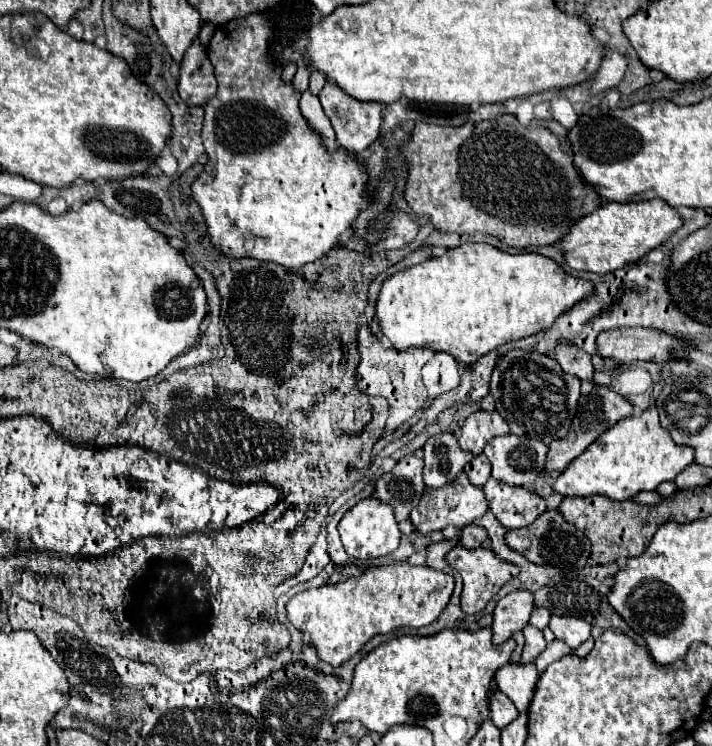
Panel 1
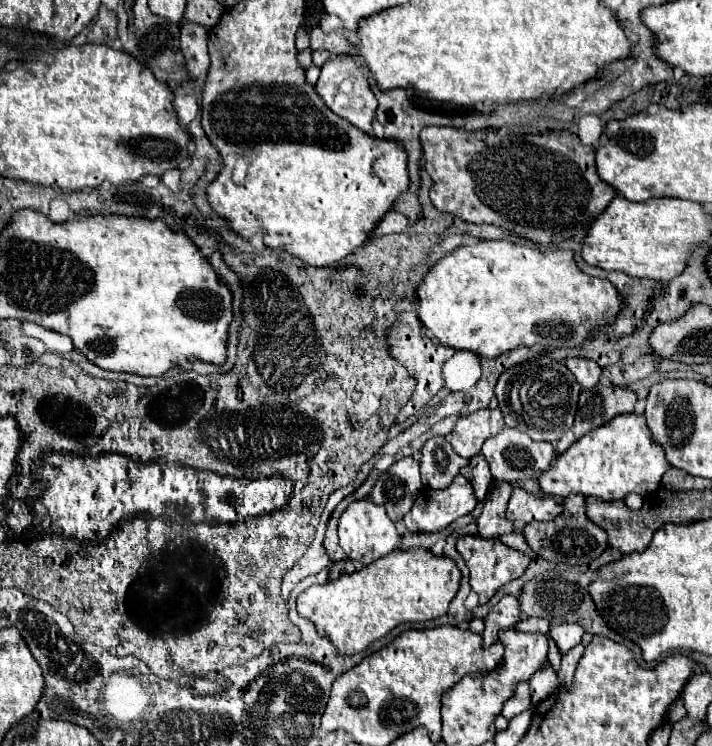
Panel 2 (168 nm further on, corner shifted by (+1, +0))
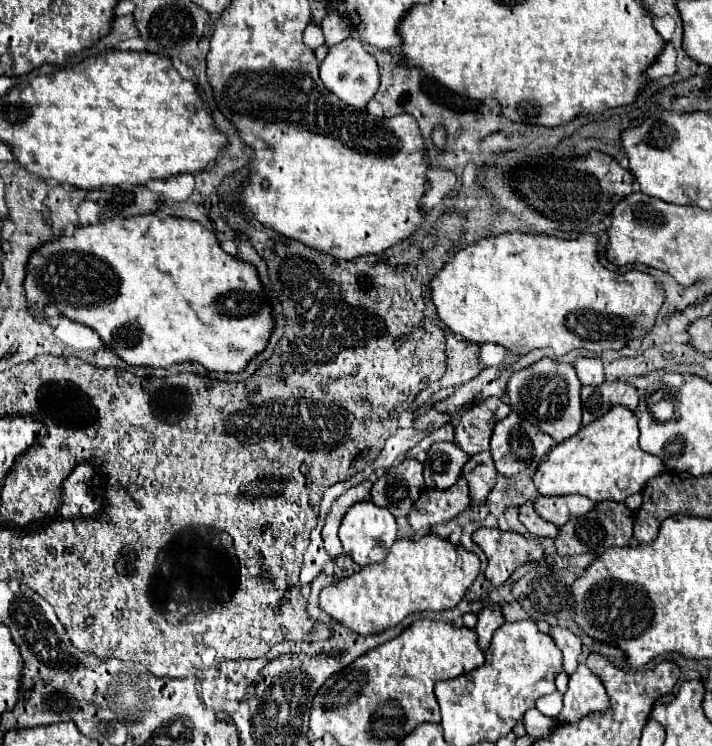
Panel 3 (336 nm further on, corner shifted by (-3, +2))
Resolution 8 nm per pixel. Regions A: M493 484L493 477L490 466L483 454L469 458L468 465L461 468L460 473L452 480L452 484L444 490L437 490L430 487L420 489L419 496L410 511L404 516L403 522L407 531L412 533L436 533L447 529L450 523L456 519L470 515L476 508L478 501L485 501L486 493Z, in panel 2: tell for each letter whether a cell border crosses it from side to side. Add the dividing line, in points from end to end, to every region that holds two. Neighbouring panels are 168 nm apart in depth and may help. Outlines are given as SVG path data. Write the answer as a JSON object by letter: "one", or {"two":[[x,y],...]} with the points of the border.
{"A":{"two":[[458,473],[470,484],[473,495],[478,500]]}}

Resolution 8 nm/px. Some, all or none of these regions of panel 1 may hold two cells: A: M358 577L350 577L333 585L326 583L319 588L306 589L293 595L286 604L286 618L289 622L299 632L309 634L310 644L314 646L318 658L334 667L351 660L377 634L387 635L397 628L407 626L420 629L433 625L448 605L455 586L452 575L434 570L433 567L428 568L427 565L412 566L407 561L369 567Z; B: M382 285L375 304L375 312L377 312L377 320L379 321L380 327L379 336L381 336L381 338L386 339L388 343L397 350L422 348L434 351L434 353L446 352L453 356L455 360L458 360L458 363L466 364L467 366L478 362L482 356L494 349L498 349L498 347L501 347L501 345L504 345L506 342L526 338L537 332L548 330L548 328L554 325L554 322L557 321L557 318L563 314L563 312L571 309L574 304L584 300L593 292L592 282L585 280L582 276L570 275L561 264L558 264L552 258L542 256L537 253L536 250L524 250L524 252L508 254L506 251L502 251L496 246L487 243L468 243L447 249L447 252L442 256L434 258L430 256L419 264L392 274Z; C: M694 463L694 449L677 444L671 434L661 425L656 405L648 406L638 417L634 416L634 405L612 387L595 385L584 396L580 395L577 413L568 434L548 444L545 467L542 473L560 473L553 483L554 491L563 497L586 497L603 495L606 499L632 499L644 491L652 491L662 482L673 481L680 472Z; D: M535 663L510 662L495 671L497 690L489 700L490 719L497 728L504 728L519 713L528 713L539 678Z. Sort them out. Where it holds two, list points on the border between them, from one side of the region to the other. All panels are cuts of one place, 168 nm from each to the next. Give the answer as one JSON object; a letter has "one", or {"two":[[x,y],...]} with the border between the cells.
{"A":"one","B":"one","C":{"two":[[633,415],[622,418],[609,427],[560,473]]},"D":{"two":[[498,689],[510,700],[520,712]]}}

